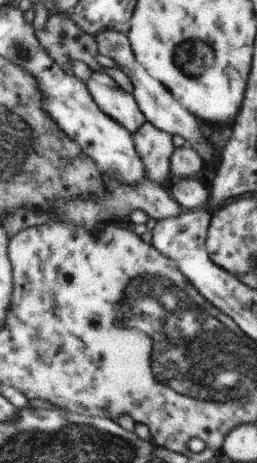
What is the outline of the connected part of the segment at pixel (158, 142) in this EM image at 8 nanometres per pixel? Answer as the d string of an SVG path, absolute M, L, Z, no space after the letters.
M143 121L133 134L133 143L146 169L145 179L155 184L163 182L169 174L170 166L167 164L170 164L171 152L174 152L171 136L155 128L154 124Z

